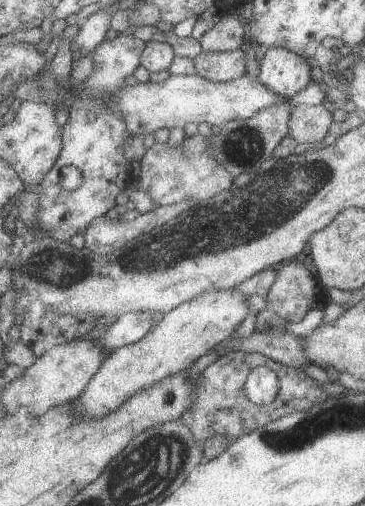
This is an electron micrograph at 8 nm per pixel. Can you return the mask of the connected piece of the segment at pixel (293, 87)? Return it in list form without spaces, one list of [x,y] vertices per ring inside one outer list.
[[[267,48],[258,62],[259,83],[273,95],[290,102],[290,98],[310,83],[310,61],[285,48]]]

